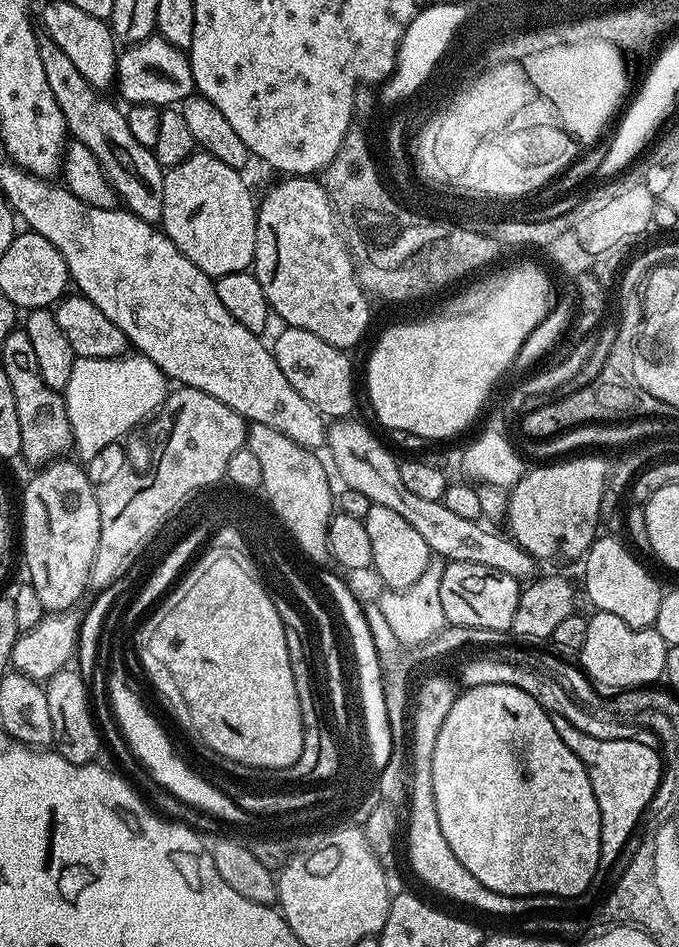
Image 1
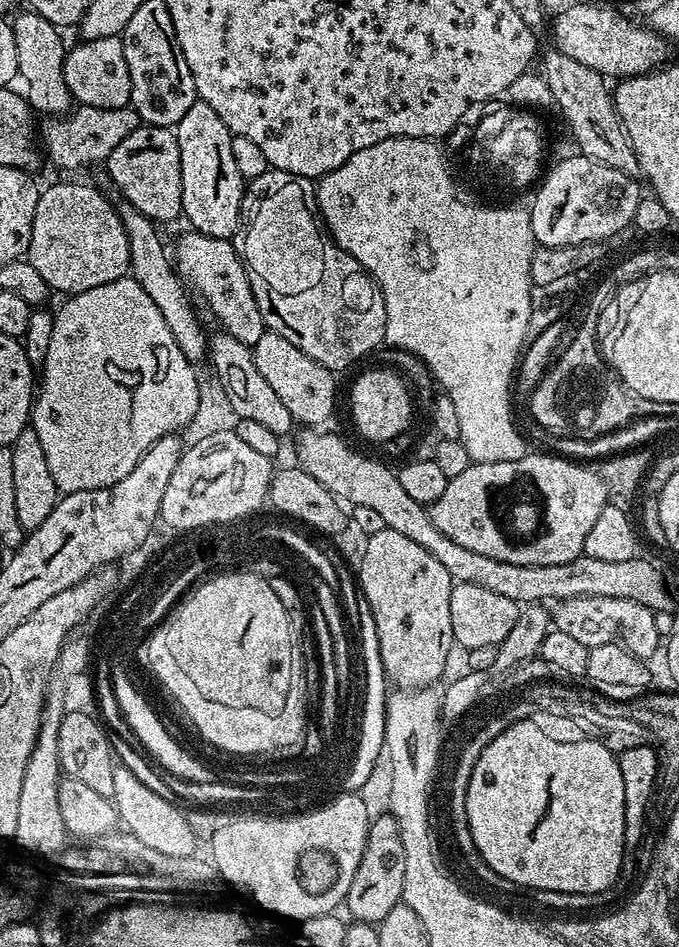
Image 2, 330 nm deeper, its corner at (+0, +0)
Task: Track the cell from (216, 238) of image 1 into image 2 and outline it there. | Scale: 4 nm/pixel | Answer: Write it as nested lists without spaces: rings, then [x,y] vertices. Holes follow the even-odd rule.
[[[197,99],[186,114],[177,122],[174,129],[178,138],[178,154],[182,158],[182,216],[189,220],[191,231],[201,232],[210,238],[222,238],[232,240],[241,231],[240,207],[246,204],[246,182],[242,174],[238,174],[238,165],[234,162],[234,153],[230,142],[232,141],[232,131],[214,114],[211,106],[206,106],[206,102]]]

